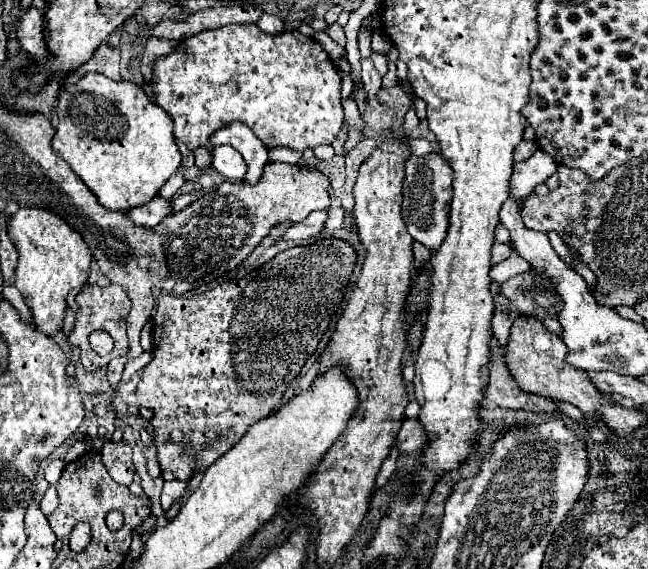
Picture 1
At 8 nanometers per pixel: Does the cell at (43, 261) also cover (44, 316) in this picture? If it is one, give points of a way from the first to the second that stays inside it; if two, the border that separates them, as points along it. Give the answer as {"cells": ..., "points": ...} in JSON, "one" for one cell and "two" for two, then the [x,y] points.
{"cells":"one","points":[[37,307]]}

